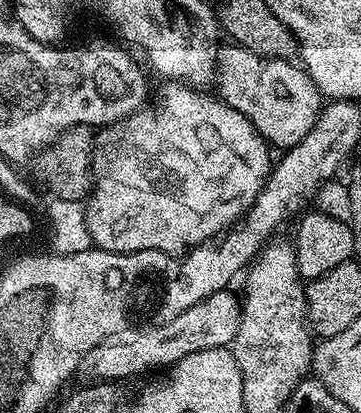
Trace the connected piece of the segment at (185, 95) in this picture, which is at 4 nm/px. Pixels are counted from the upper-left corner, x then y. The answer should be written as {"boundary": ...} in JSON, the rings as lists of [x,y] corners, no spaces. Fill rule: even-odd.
{"boundary":[[[168,84],[164,91],[160,94],[160,99],[156,102],[156,114],[144,114],[145,112],[137,112],[129,114],[127,118],[122,118],[118,122],[112,123],[111,126],[105,126],[99,131],[98,141],[95,143],[95,153],[92,156],[92,177],[94,179],[91,191],[86,199],[84,206],[84,215],[86,216],[86,228],[92,237],[92,246],[98,250],[112,250],[115,254],[120,254],[120,244],[118,244],[118,214],[142,214],[142,210],[148,208],[176,208],[176,210],[194,210],[196,218],[198,218],[198,232],[203,242],[213,241],[217,236],[223,235],[225,231],[236,225],[241,218],[245,217],[246,212],[256,203],[256,197],[260,195],[264,183],[268,180],[270,173],[270,161],[268,162],[269,143],[264,141],[261,134],[257,134],[256,130],[246,120],[246,116],[242,116],[236,110],[228,110],[219,114],[218,111],[212,110],[212,102],[199,89],[193,88],[187,84]],[[124,202],[128,204],[140,204],[134,210],[124,210],[120,206],[124,206]]]}

